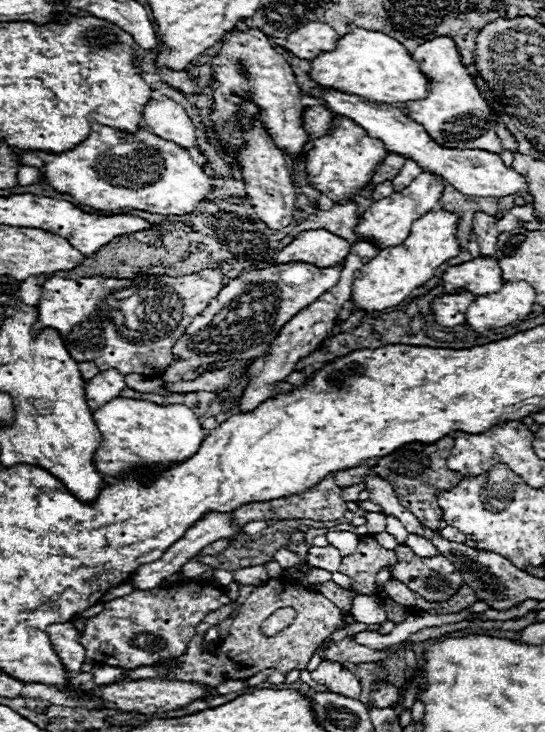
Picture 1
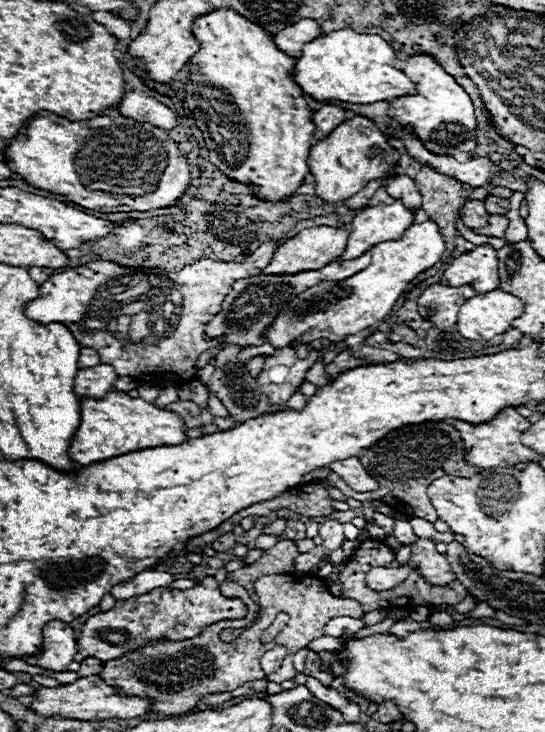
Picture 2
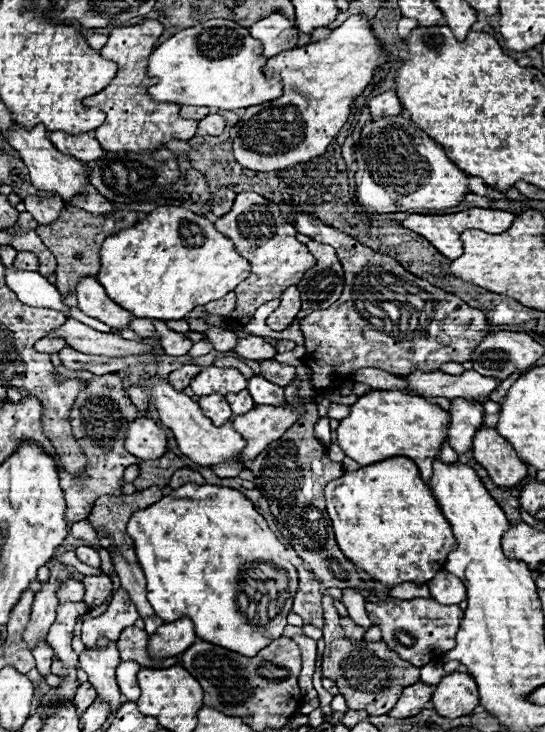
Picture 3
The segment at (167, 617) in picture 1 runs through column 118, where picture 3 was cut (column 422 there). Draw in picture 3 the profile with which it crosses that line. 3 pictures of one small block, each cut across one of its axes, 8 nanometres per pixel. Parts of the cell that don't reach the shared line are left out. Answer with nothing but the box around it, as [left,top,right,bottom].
[366,598,464,666]

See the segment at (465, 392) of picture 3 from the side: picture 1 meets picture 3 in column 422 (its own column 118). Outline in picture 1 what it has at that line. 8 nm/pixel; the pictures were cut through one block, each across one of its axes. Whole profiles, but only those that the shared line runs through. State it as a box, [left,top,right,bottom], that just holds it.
[86,368,126,410]

